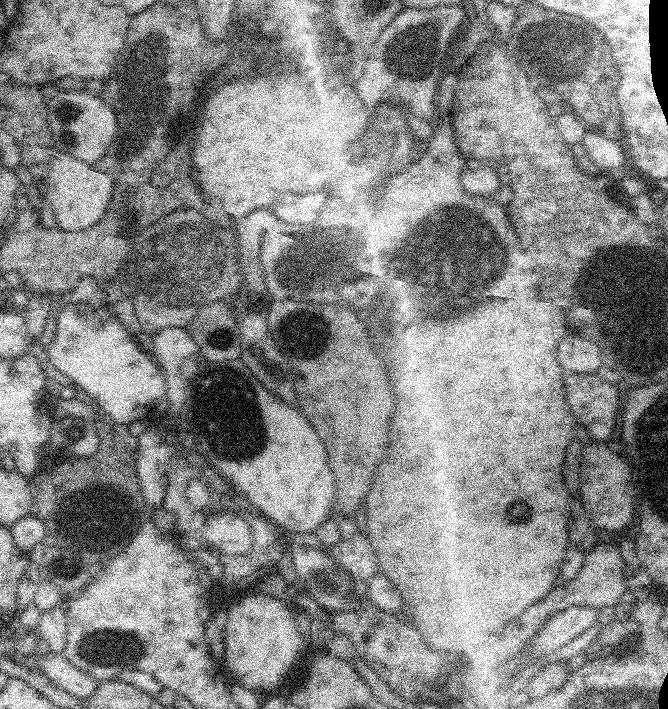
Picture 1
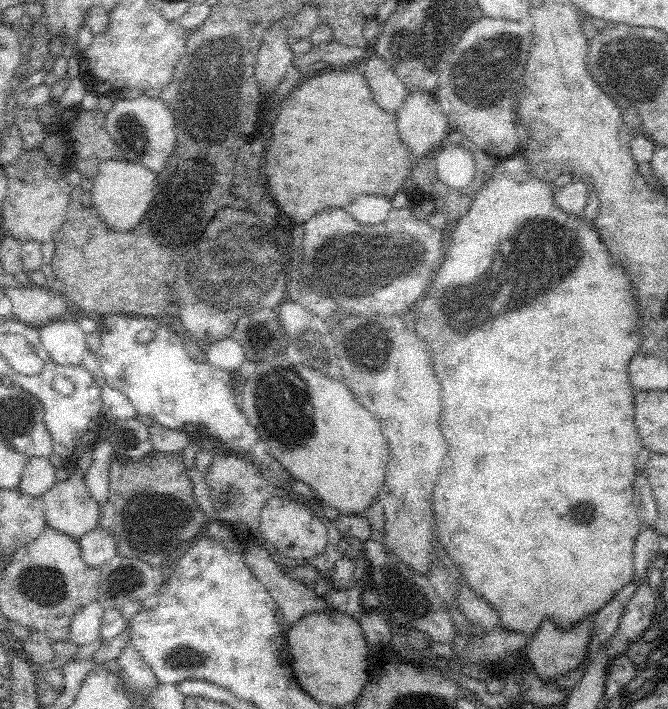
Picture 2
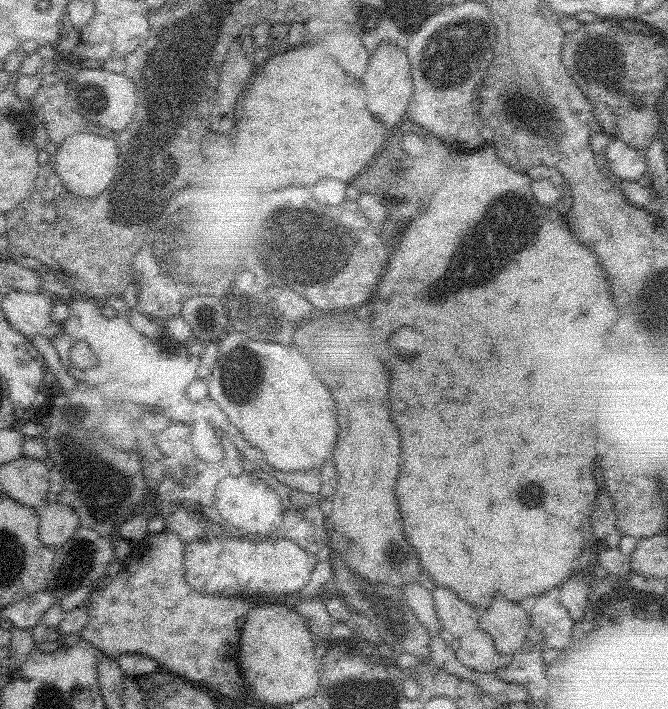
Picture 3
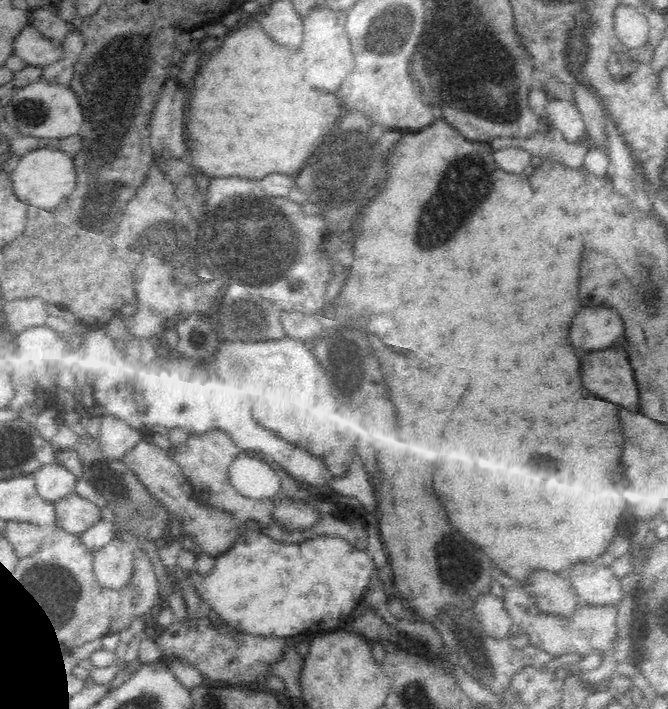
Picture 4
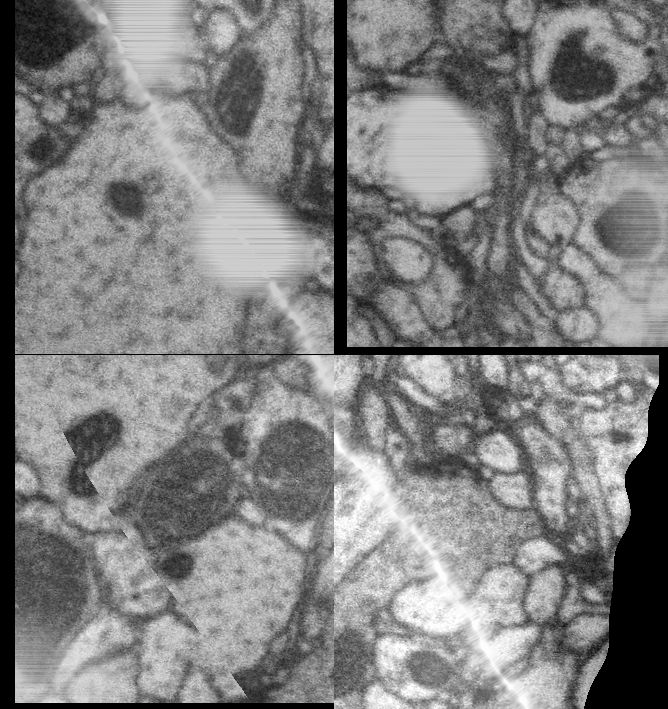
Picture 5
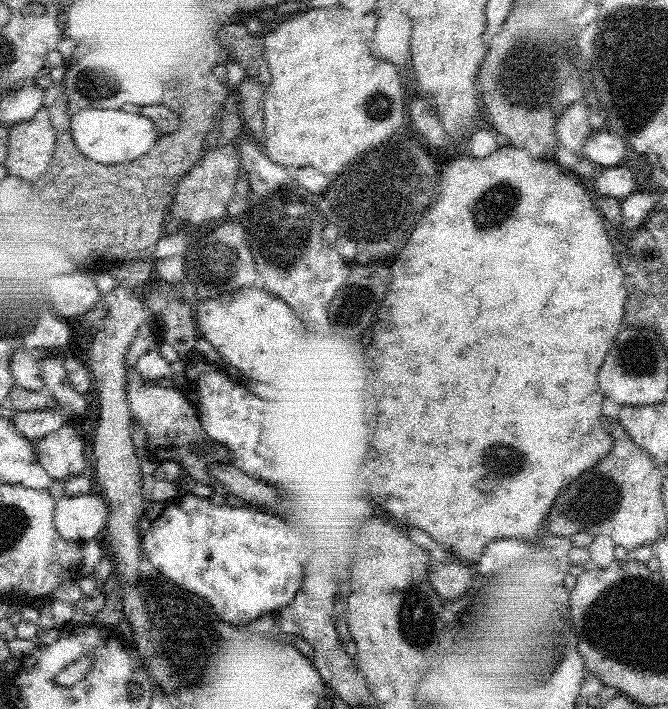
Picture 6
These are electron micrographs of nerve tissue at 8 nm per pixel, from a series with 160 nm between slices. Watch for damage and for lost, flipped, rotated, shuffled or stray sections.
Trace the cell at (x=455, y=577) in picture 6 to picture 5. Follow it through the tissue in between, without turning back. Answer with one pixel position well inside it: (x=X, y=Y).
(x=180, y=75)

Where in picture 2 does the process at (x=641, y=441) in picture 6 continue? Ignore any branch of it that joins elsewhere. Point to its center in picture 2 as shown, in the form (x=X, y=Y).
(x=662, y=418)

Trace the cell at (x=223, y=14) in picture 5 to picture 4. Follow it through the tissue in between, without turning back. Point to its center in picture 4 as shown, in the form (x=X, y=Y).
(x=489, y=609)

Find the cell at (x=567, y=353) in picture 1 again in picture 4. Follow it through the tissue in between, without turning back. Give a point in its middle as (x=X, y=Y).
(x=595, y=328)

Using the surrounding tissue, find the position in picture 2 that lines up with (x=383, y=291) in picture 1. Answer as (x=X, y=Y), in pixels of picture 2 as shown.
(x=431, y=290)

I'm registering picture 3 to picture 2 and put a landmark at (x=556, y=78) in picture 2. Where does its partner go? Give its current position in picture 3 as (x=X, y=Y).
(x=521, y=68)

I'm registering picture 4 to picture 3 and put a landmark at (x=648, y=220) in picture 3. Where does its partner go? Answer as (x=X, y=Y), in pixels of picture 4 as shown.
(x=602, y=175)

